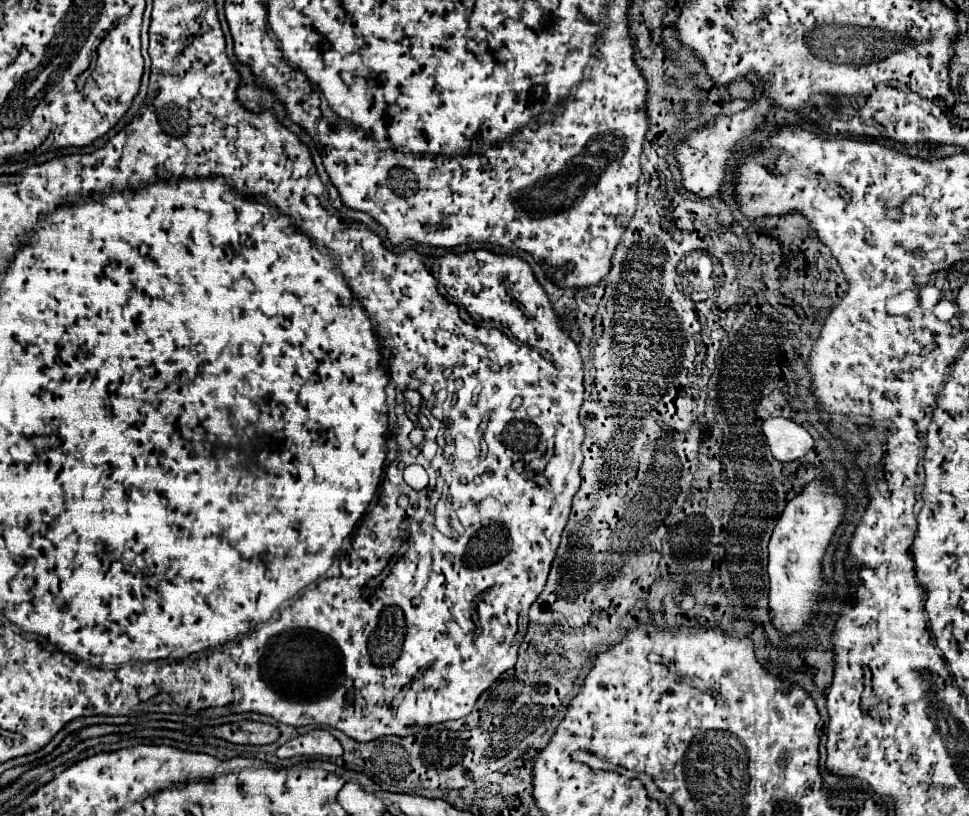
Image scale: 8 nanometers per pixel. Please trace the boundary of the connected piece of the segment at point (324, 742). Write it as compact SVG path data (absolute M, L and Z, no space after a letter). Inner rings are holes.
M313 729L305 735L299 735L277 749L277 757L297 757L297 755L325 755L339 757L343 755L341 743L325 729Z

